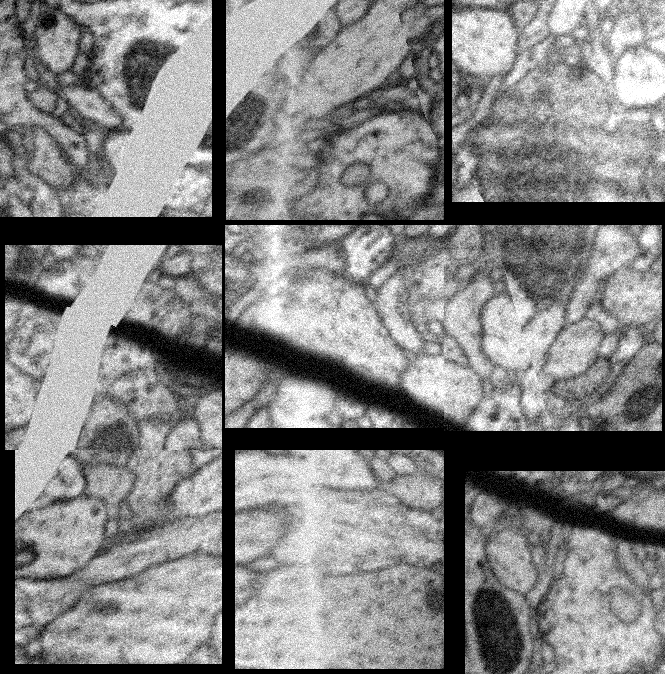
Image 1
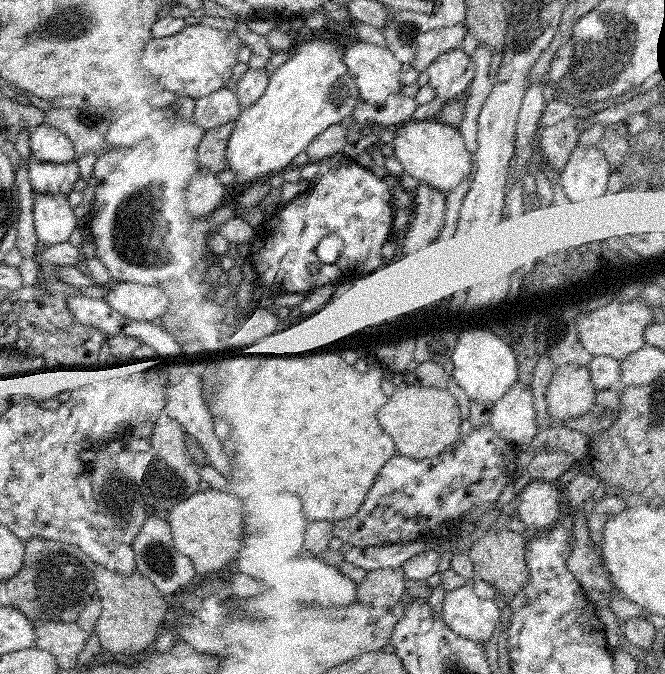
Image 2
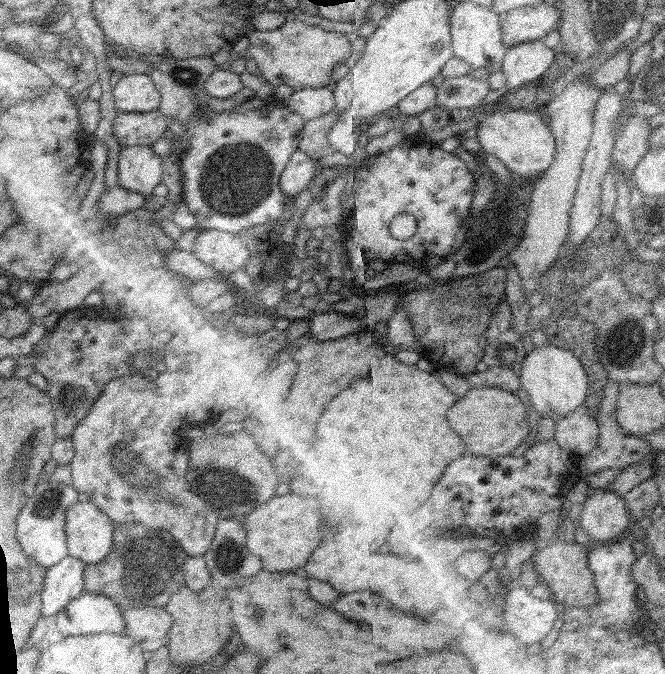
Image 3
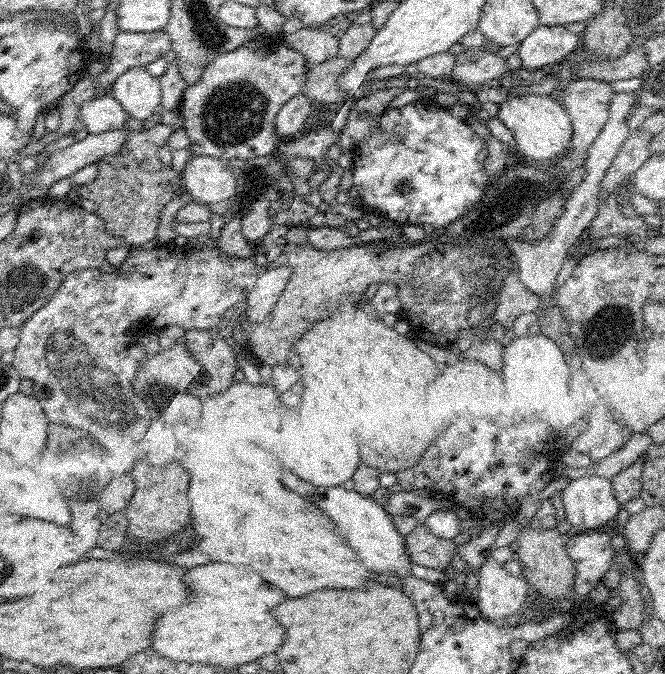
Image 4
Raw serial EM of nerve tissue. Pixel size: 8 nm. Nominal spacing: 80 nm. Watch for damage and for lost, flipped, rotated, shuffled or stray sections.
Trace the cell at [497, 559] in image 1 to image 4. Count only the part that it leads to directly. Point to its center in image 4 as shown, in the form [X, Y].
[500, 594]

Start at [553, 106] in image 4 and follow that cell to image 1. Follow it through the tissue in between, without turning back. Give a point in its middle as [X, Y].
[481, 41]

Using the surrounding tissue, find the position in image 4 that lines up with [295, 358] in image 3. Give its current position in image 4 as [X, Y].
[282, 267]

